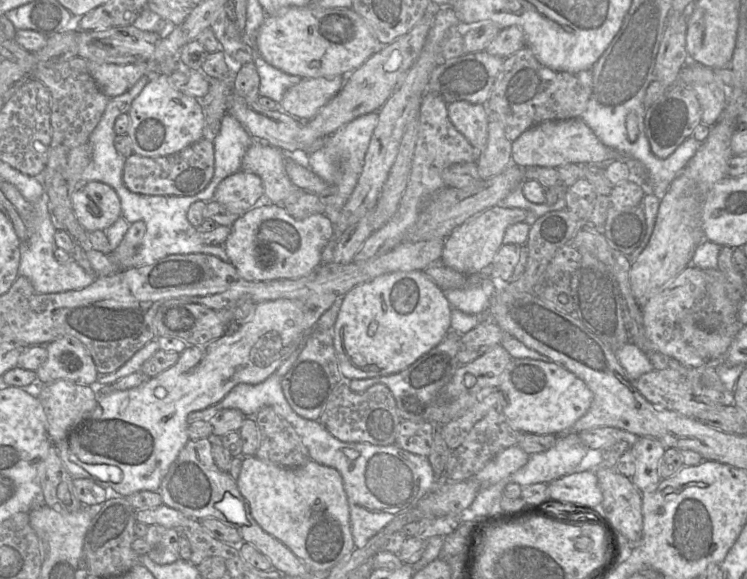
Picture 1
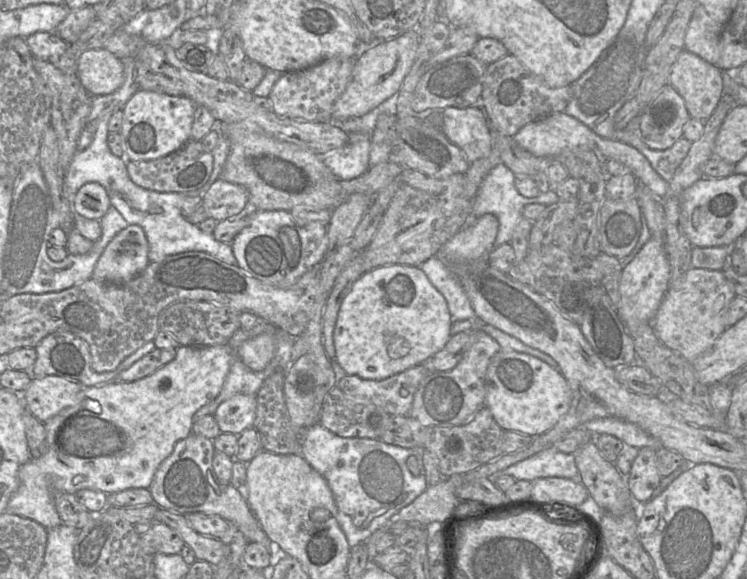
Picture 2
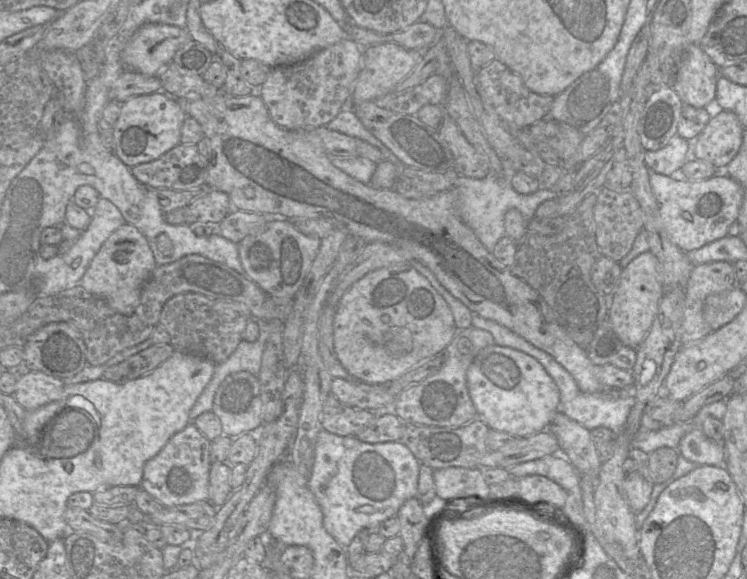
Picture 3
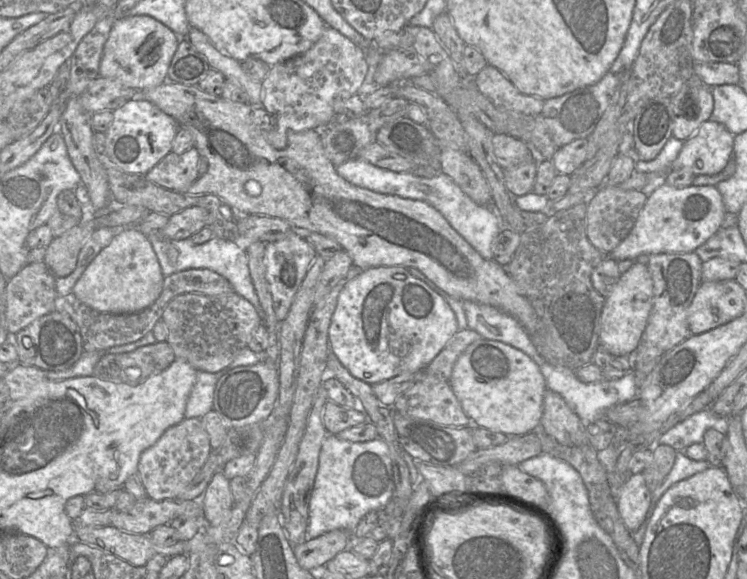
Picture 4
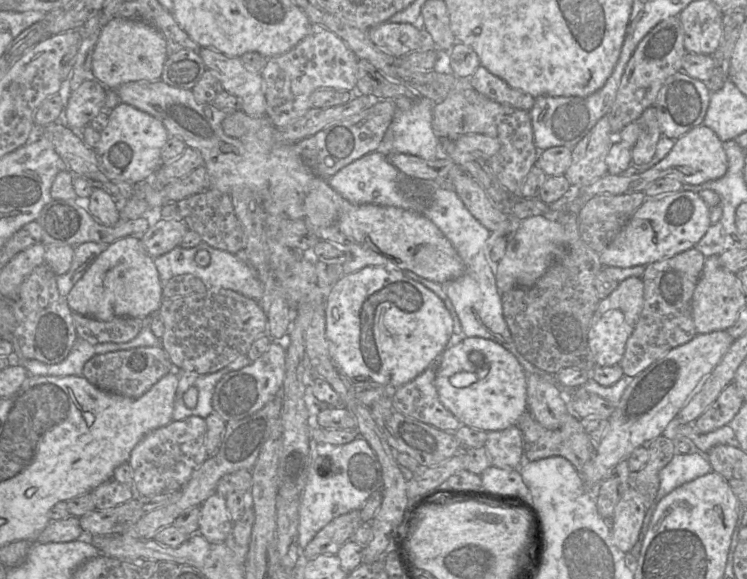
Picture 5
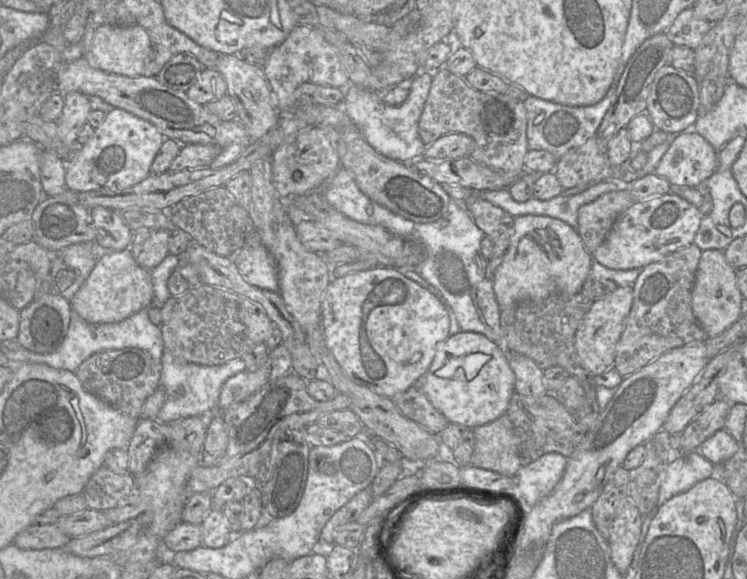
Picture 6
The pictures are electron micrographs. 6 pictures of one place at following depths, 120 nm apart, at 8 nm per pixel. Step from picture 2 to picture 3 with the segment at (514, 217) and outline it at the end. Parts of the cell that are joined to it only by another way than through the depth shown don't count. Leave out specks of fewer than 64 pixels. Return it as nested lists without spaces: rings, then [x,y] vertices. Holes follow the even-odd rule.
[[[491,172],[482,179],[459,176],[454,187],[459,194],[458,214],[461,220],[474,232],[489,253],[492,253],[497,242],[506,236],[504,216],[508,210],[517,209],[524,220],[529,222],[543,202],[558,199],[552,190],[547,189],[538,189],[528,195],[519,194],[510,185],[509,177],[498,177]]]

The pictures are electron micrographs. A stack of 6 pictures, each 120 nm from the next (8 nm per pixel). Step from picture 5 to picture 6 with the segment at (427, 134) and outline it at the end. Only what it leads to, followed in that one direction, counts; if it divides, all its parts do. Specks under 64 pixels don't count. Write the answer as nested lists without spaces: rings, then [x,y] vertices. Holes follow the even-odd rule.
[[[420,71],[411,81],[407,99],[398,106],[386,104],[380,93],[349,84],[345,89],[342,107],[359,128],[364,139],[381,155],[403,163],[422,158],[426,145],[418,133],[418,123],[432,82],[432,73]]]

